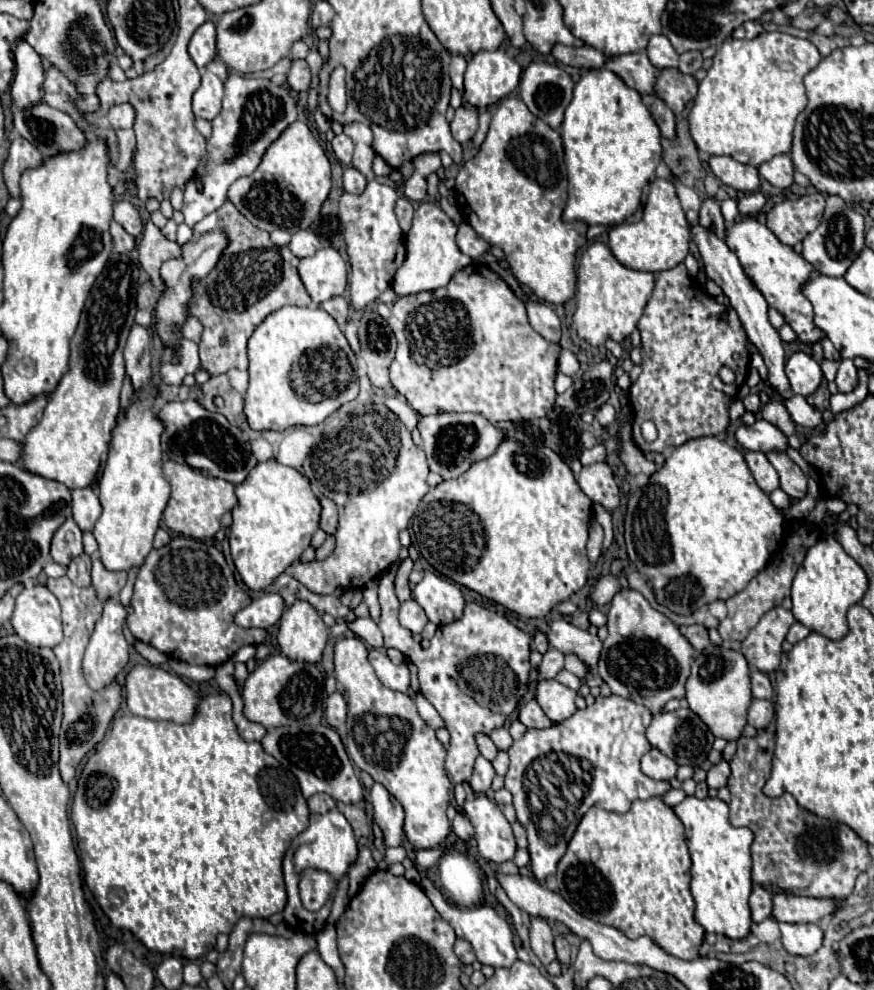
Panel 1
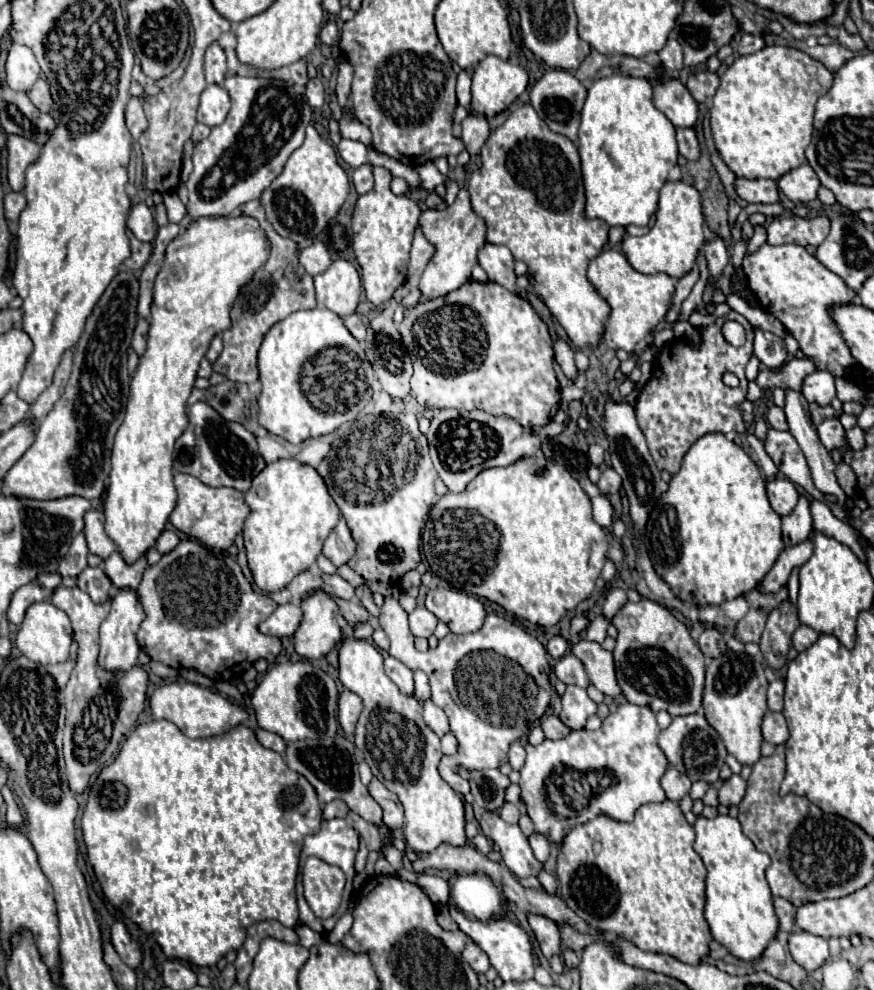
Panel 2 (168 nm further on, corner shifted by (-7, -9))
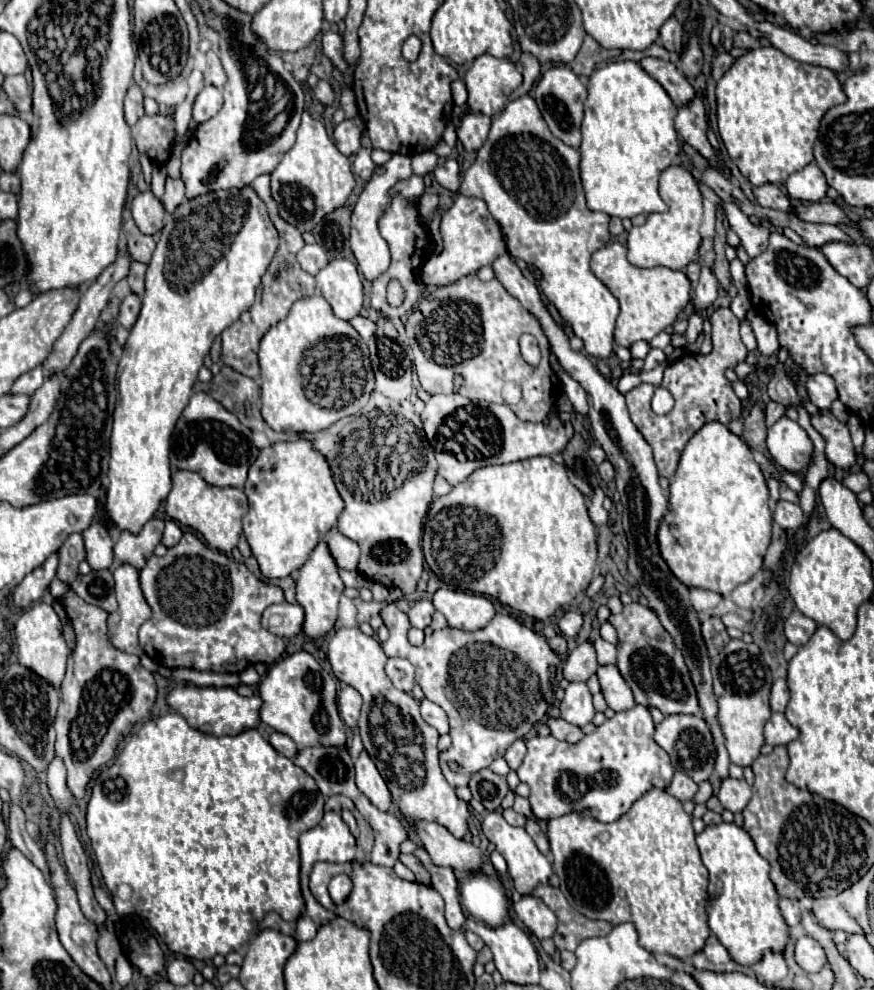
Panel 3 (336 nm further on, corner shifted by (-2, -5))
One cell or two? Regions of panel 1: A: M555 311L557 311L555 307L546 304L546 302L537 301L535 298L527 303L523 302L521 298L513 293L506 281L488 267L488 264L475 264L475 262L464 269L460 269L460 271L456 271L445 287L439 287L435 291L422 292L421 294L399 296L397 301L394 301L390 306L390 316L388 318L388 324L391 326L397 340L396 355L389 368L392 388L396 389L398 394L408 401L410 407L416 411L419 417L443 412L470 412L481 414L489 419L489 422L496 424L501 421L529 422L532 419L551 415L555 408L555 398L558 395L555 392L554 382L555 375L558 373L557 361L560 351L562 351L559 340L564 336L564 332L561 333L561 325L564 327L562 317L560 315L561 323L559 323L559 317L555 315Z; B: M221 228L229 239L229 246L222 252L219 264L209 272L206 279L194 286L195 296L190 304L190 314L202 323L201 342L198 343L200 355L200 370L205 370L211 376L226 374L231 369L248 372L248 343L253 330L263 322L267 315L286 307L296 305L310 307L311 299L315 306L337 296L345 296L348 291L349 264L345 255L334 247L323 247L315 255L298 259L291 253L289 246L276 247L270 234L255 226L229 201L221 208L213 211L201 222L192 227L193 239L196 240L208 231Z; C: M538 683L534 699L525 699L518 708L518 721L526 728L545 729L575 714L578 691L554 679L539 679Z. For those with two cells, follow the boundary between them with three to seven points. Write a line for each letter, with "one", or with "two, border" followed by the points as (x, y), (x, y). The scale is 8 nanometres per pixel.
A: two, border (526, 303), (525, 310), (529, 323), (544, 338), (558, 344)
B: two, border (300, 260), (297, 264), (297, 273), (310, 299)
C: two, border (534, 698), (543, 711), (552, 723)

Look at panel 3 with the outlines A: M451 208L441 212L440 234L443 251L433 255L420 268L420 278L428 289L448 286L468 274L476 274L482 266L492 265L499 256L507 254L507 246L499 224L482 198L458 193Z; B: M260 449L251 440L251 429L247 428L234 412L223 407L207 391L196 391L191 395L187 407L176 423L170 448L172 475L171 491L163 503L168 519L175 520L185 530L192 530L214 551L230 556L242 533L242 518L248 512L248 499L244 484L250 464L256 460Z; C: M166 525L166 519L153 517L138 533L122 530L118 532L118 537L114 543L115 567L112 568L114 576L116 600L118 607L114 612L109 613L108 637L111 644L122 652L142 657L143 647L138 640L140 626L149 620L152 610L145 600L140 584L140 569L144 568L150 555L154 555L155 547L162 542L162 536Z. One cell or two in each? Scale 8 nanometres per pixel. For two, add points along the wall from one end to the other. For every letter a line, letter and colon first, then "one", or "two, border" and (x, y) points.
A: one
B: two, border (174, 470), (176, 468), (189, 469), (196, 471), (212, 485), (240, 487), (243, 489)
C: two, border (115, 566), (125, 562), (139, 569)

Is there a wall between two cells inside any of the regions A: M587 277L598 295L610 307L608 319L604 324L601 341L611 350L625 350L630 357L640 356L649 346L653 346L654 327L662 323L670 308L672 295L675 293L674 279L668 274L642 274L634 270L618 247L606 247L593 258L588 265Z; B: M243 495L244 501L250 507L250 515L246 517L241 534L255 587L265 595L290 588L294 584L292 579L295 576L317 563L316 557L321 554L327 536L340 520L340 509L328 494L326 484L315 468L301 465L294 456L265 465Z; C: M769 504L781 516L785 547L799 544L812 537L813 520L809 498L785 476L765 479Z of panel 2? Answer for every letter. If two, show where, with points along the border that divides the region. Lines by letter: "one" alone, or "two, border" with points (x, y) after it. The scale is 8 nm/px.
A: one
B: one
C: two, border (802, 493), (794, 507), (781, 517)

